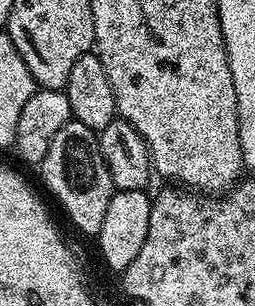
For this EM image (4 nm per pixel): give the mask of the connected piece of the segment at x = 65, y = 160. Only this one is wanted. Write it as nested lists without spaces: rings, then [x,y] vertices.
[[[70,119],[61,125],[57,137],[53,137],[53,142],[49,144],[49,153],[45,153],[41,170],[44,185],[55,194],[56,201],[63,206],[72,225],[91,237],[98,236],[101,221],[105,221],[105,209],[109,209],[113,194],[109,169],[101,157],[98,134],[89,129],[89,125]]]

